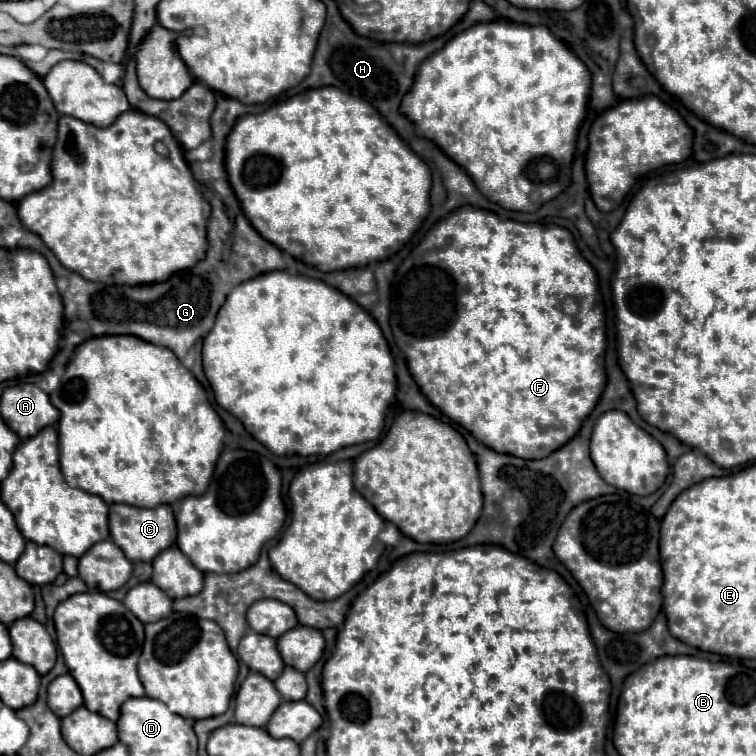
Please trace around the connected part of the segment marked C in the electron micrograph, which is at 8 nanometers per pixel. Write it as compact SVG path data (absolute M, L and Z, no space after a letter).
M125 503L109 505L109 529L111 539L123 549L129 561L153 561L157 553L175 545L177 539L177 525L171 505L159 505L155 509L141 509Z

